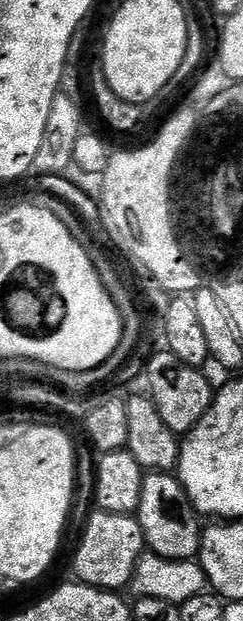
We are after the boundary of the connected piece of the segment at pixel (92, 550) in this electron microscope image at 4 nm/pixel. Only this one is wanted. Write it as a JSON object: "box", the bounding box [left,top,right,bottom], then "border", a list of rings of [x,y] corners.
{"box":[73,510,146,591],"border":[[[97,510],[90,516],[81,534],[81,543],[73,554],[76,581],[97,590],[124,591],[124,586],[126,589],[132,583],[135,568],[146,550],[143,528],[134,515]]]}

